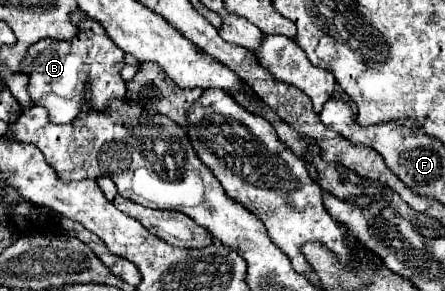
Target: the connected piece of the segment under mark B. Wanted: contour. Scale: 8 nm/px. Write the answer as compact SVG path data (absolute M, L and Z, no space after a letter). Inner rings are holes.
M89 16L81 18L81 34L77 34L77 38L73 38L69 42L37 42L37 44L29 46L29 50L25 54L25 70L23 70L23 74L29 76L27 92L35 104L41 104L49 110L51 122L69 124L81 112L83 104L87 102L85 100L87 94L91 94L91 108L95 108L95 110L103 110L107 106L107 102L113 98L125 98L125 80L121 78L121 70L125 66L123 56L125 56L125 52L121 48L113 46L113 42L103 34L103 26L97 20L93 20Z

